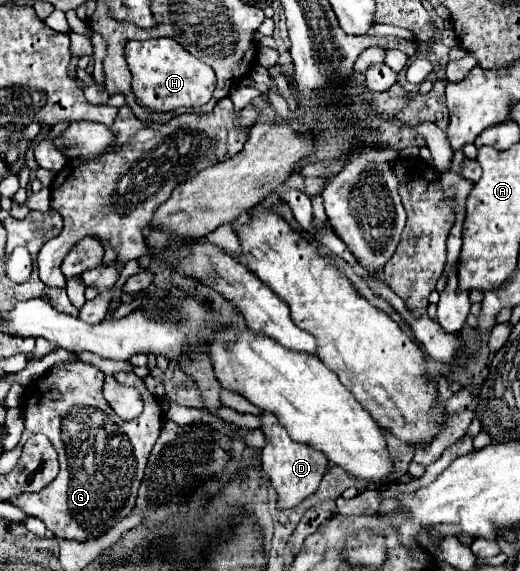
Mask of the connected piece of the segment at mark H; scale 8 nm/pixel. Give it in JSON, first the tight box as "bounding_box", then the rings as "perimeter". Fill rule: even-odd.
{"bounding_box":[126,38,216,112],"perimeter":[[[158,38],[146,42],[128,42],[126,44],[126,62],[132,72],[132,90],[142,106],[150,110],[168,112],[180,106],[204,106],[214,92],[216,76],[202,60],[186,52],[172,38]]]}

